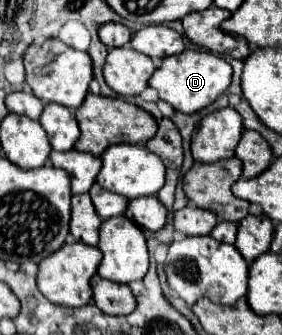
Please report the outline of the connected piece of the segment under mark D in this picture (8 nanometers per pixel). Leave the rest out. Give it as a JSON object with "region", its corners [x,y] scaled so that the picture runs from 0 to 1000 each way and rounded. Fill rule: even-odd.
{"region":[[[652,149],[645,161],[582,173],[574,197],[539,221],[532,257],[560,269],[567,299],[610,310],[617,328],[652,340],[688,340],[745,316],[816,257],[816,239],[823,239],[823,197],[794,173],[752,155]]]}

